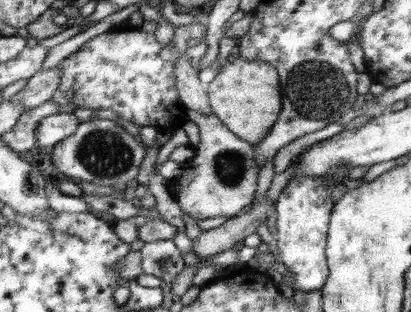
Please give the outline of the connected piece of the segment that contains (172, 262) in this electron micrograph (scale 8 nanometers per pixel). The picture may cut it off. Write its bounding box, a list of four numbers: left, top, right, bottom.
[139,240,185,290]

